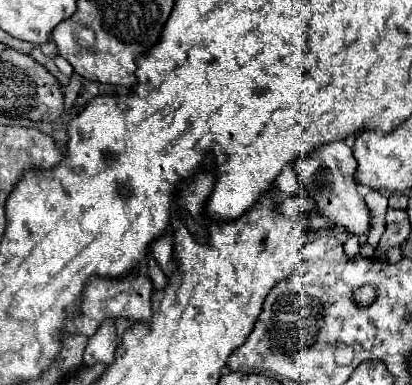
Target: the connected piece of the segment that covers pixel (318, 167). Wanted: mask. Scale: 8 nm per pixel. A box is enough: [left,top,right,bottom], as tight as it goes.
[295,141,371,237]

